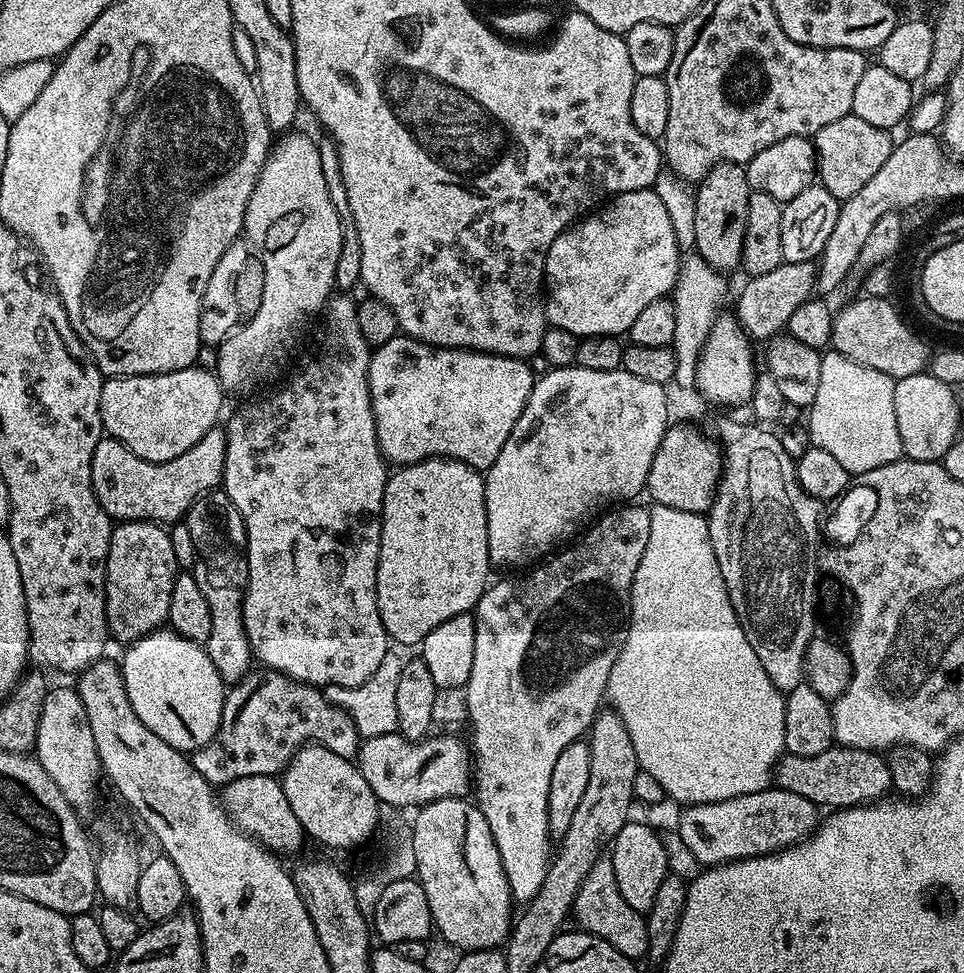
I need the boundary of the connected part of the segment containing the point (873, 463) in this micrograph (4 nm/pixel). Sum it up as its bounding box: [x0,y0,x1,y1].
[806,350,880,474]

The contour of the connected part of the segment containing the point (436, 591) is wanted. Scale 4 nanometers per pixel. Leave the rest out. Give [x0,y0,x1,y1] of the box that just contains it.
[376,458,490,645]

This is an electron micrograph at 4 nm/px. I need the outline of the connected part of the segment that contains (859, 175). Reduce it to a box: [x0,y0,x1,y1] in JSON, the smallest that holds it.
[814,114,894,202]

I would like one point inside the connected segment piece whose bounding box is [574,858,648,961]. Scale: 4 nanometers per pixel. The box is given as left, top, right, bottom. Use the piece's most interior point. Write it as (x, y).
(600, 909)

